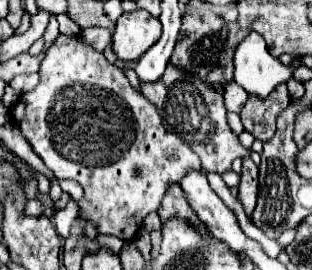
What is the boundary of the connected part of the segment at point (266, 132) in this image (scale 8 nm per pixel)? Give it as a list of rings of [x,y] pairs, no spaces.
[[[279,84],[267,98],[257,98],[249,94],[247,104],[241,110],[241,120],[247,132],[251,132],[257,140],[267,142],[275,134],[275,116],[285,110],[291,102],[287,94],[287,84]]]

